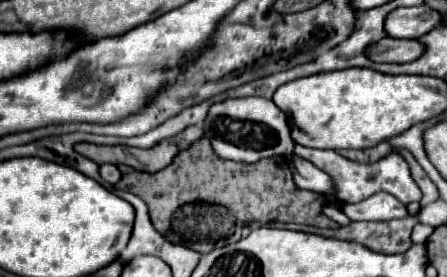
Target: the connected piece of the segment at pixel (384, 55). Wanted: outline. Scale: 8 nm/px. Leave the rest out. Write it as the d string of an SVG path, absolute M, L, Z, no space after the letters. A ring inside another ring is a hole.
M382 38L382 42L376 42L366 50L368 58L374 62L394 62L394 64L406 64L418 60L426 52L426 46L418 40L398 40L398 38Z

